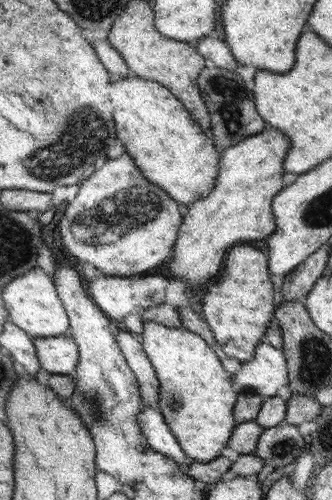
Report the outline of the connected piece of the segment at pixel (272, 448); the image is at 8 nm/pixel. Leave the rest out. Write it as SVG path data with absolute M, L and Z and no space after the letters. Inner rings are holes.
M282 423L275 428L264 429L254 450L263 464L286 466L292 464L306 445L298 427Z

